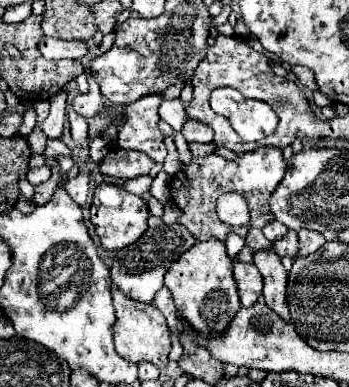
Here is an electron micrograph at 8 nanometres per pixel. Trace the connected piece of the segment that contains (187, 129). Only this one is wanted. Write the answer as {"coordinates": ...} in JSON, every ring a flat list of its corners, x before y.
{"coordinates":[[186,120,182,134,186,136,188,142,212,142,214,132,208,128,208,124,198,122,198,120]]}

